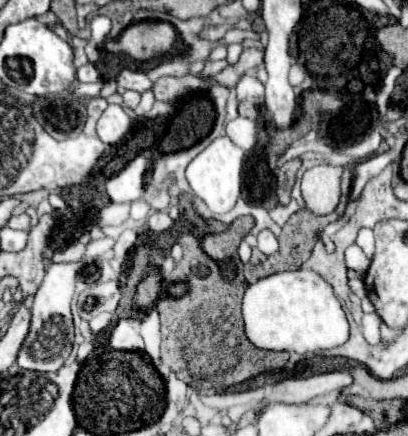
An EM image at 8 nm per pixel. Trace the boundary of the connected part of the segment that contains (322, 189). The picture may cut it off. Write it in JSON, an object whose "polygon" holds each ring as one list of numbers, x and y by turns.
{"polygon":[[315,165,301,179,305,207,315,215,333,213,341,199,341,173,343,167]]}

